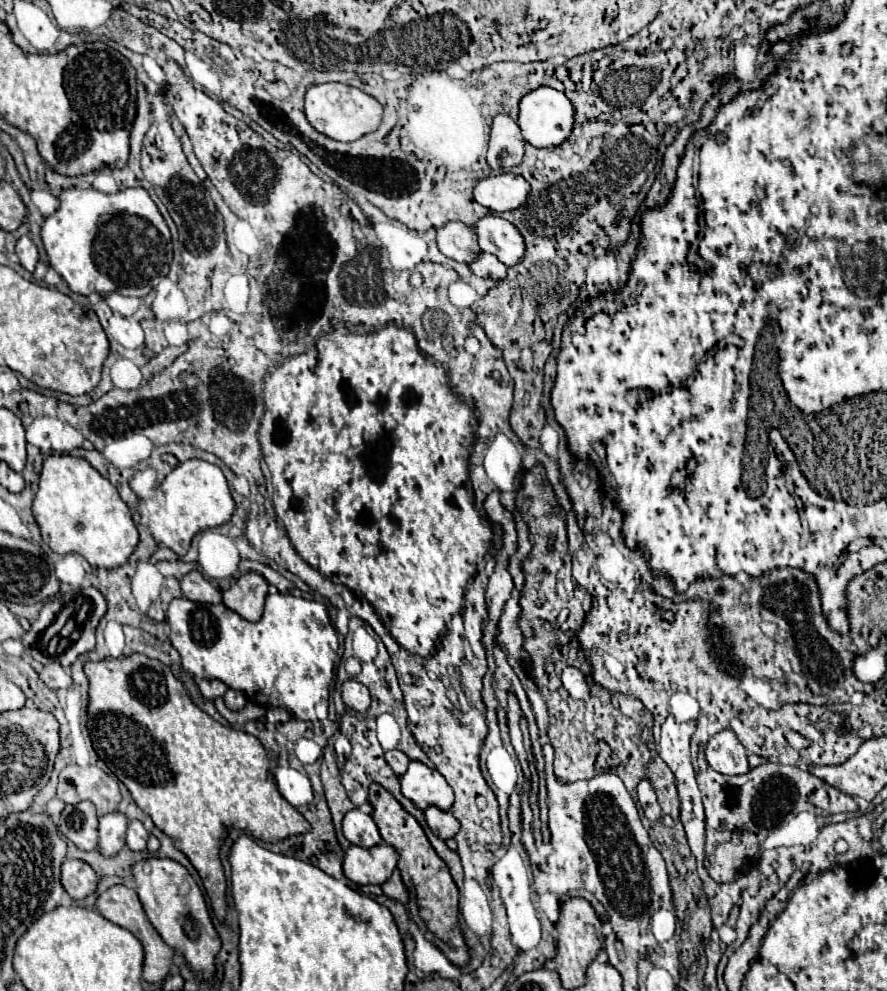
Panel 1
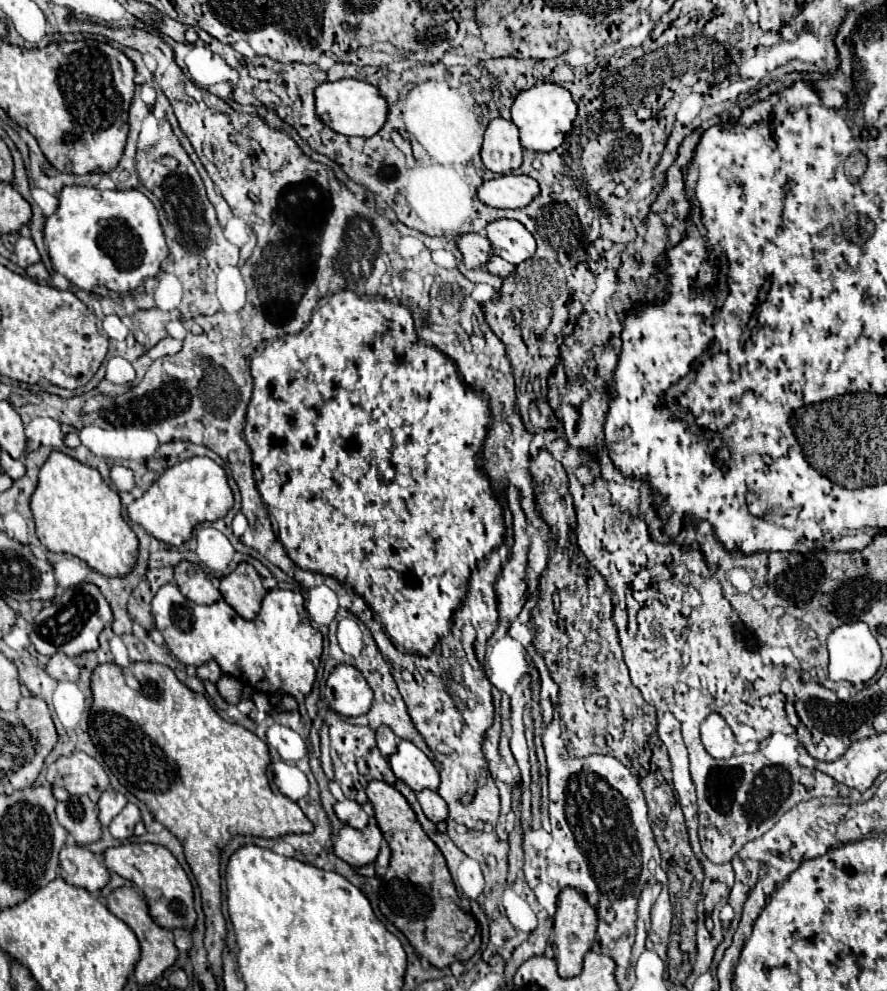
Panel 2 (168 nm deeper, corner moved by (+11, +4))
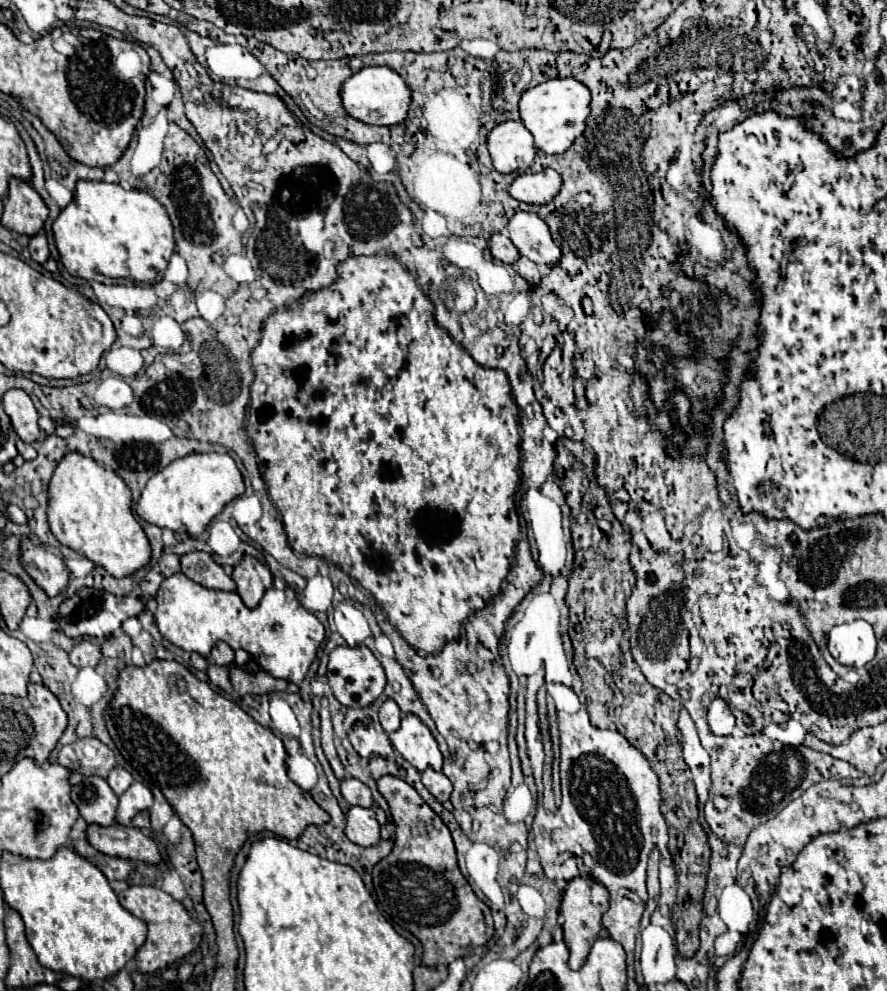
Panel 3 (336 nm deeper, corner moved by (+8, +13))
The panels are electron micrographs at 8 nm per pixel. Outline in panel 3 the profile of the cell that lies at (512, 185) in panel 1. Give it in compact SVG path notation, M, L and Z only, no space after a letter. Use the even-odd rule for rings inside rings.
M544 169L540 173L520 173L514 177L510 187L510 197L524 203L546 203L560 191L560 175L554 169Z

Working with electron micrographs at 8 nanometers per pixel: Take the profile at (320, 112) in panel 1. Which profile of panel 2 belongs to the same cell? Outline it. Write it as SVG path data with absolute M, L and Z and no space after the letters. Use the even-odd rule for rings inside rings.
M343 78L337 82L325 82L315 90L315 104L317 104L317 116L327 124L331 130L345 134L345 136L375 136L385 120L387 120L387 100L379 92L379 88L353 78Z

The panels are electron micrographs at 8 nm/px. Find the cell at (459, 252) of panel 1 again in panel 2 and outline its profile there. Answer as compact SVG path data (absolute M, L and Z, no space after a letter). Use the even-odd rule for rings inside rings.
M467 234L463 238L457 238L455 242L465 256L465 266L467 268L481 268L493 256L491 242L483 234Z

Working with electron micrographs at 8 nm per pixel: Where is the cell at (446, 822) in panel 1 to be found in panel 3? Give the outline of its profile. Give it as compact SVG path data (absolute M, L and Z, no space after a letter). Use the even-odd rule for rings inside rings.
M428 767L426 771L422 771L422 783L436 797L438 803L448 801L450 793L452 793L452 783L448 781L448 777L444 773L438 773L438 771Z

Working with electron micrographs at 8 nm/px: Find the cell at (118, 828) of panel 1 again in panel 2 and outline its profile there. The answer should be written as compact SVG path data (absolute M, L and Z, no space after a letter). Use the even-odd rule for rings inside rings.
M107 788L99 798L99 820L101 820L101 824L107 826L113 820L113 816L117 816L125 808L125 804L127 804L127 798L121 792Z

